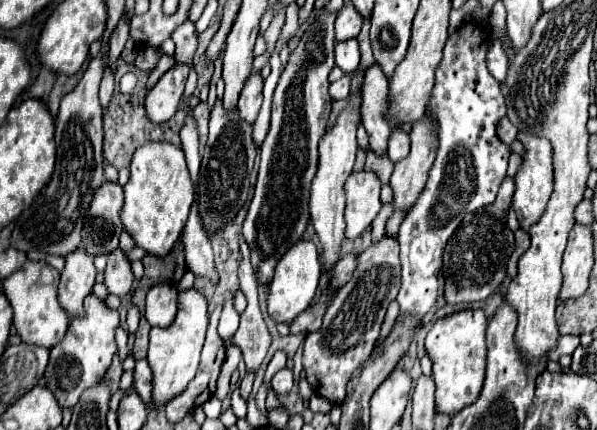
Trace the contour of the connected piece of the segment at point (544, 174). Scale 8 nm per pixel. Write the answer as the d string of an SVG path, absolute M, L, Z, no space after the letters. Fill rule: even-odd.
M519 133L519 141L525 145L523 165L515 175L515 195L513 195L513 209L517 213L519 225L523 231L529 231L531 225L539 221L545 211L545 205L553 191L553 149L551 143L543 137L531 137L527 133Z

